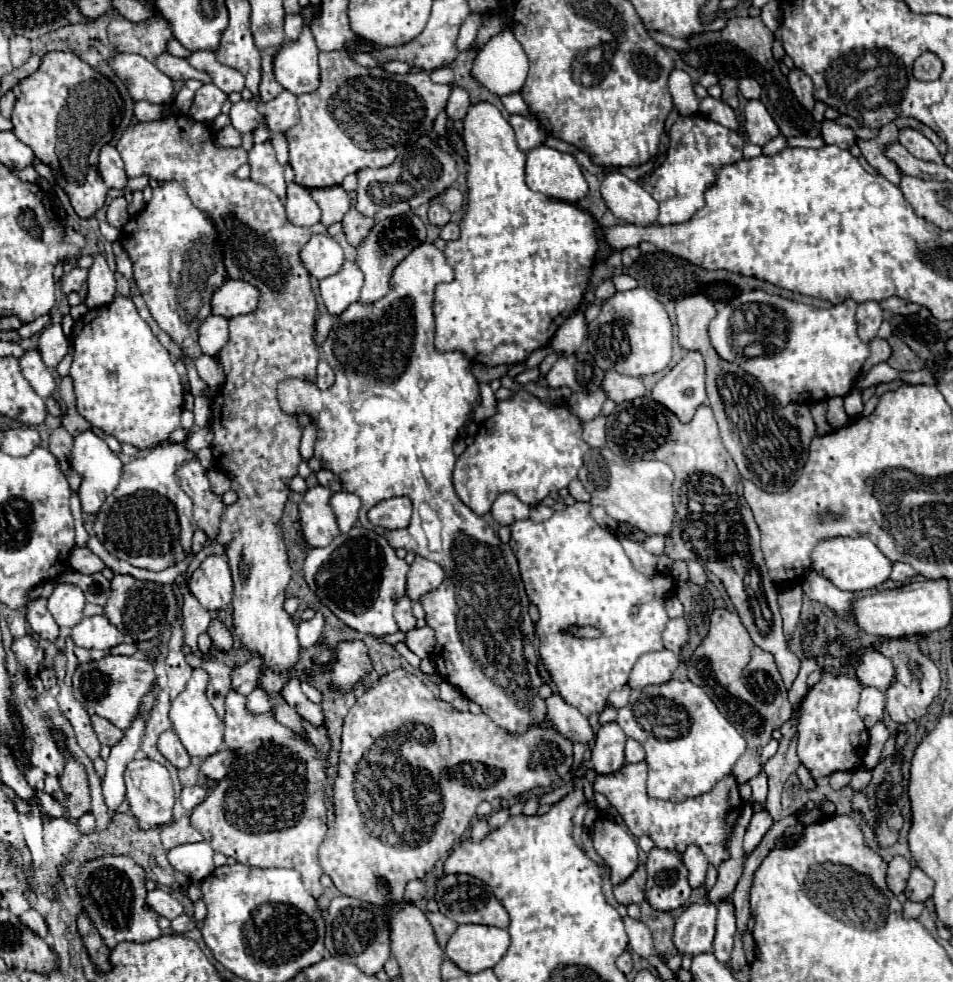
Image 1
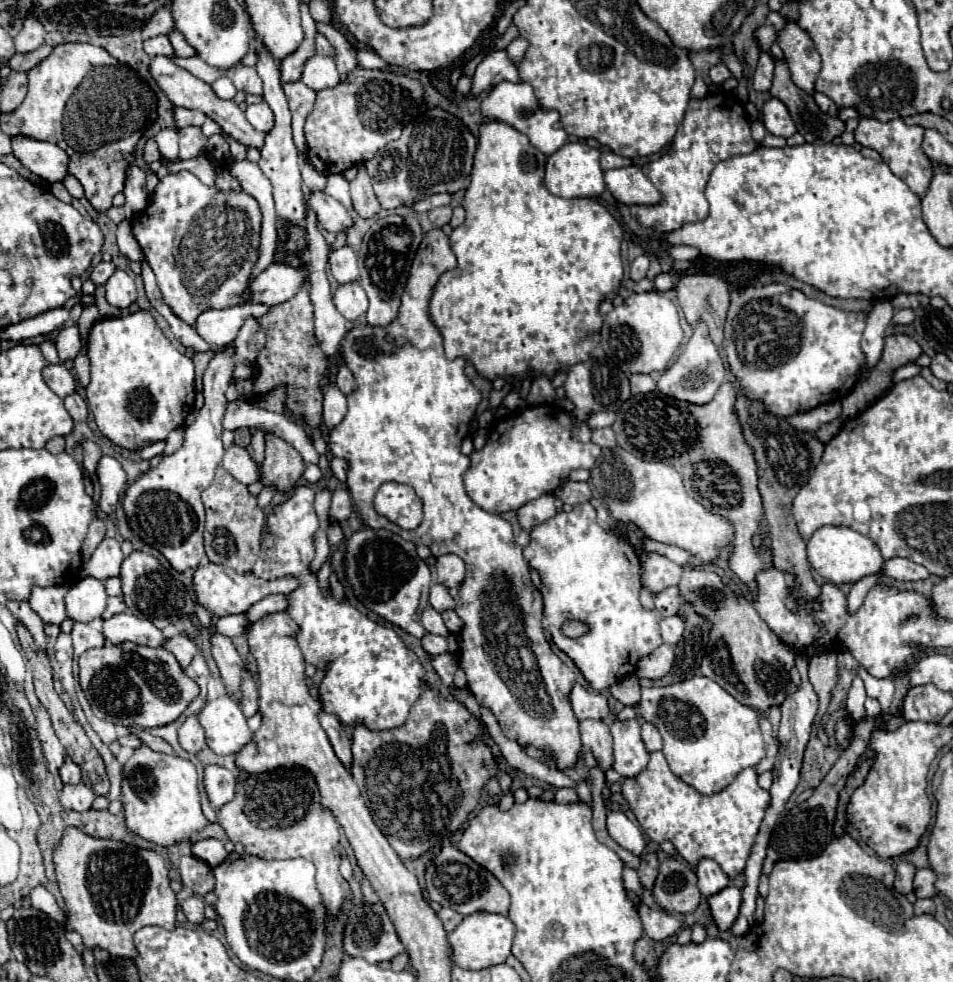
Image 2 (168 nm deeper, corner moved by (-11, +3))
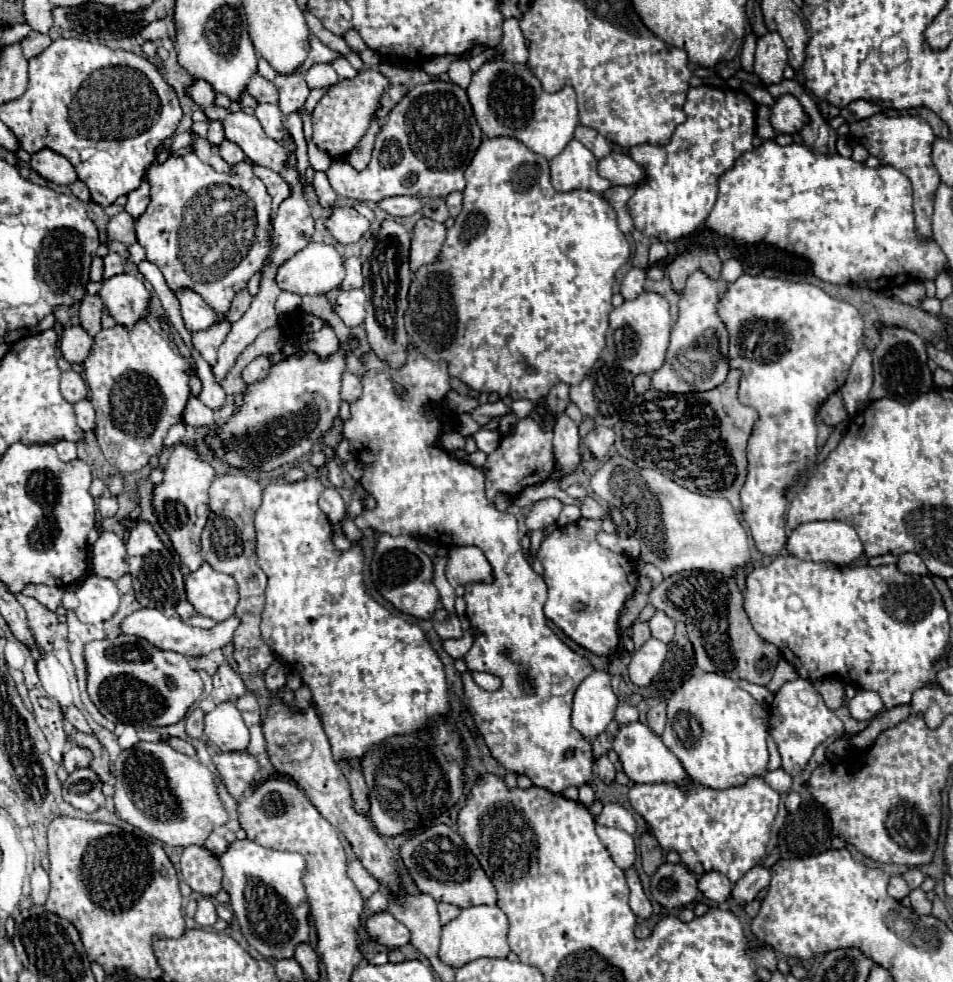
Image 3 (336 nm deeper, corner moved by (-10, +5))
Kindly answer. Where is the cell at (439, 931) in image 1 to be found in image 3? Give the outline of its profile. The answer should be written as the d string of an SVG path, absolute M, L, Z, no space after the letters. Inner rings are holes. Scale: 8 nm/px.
M438 903L438 913L440 913L440 923L446 925L460 915L460 909L454 905L448 905L448 903Z

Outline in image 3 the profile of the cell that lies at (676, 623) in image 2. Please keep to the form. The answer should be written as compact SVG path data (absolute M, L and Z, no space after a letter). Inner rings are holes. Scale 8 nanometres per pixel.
M656 611L654 617L650 619L650 629L652 629L652 637L670 643L674 637L674 619L670 619L664 611Z

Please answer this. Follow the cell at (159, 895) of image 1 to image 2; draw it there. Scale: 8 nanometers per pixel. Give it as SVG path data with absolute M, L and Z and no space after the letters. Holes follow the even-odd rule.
M189 897L183 905L181 905L181 909L183 909L183 913L187 915L187 919L191 921L191 923L195 923L195 925L201 925L203 921L205 921L205 905L203 905L203 899L199 899L199 897Z

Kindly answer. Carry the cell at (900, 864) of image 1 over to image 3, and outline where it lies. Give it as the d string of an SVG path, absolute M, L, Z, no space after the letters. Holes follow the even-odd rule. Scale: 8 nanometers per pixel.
M896 873L896 875L892 875L890 877L890 885L888 885L888 893L894 897L894 899L904 899L908 893L910 893L910 889L908 889L908 883L904 881L904 877L900 875L900 873Z

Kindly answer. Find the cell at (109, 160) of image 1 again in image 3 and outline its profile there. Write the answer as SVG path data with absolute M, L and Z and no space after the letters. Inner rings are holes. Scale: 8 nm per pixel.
M144 179L138 189L128 193L128 203L124 205L124 211L130 213L132 217L140 217L144 213L144 209L148 207L148 201L150 201L150 185Z

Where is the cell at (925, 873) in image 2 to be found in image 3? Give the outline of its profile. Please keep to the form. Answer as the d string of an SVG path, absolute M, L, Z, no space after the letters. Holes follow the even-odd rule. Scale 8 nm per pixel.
M908 869L908 871L904 871L904 879L908 881L908 887L910 889L920 889L920 885L924 883L924 879L926 879L926 875L920 871L920 869Z

